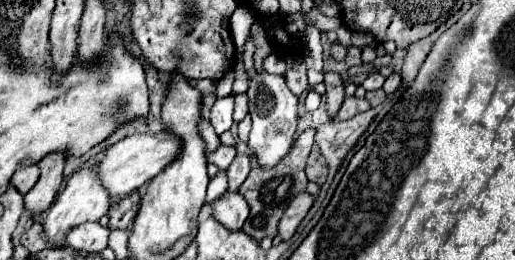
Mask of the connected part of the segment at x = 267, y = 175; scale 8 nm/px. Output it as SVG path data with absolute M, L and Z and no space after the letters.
M306 129L306 131L294 141L290 153L288 153L278 165L274 165L272 169L262 169L262 167L258 167L258 169L252 169L252 171L250 171L248 179L246 179L246 181L242 183L242 187L238 189L238 191L244 195L244 199L248 201L248 205L250 205L250 217L246 219L246 225L242 227L244 233L248 233L250 237L254 237L256 241L260 241L260 239L264 239L264 237L268 237L268 235L270 235L270 237L276 235L278 221L280 221L280 217L282 217L288 201L290 201L294 195L298 195L300 191L306 189L308 179L306 179L306 173L304 173L304 165L306 165L306 159L308 159L308 155L310 155L312 145L314 145L314 129Z

